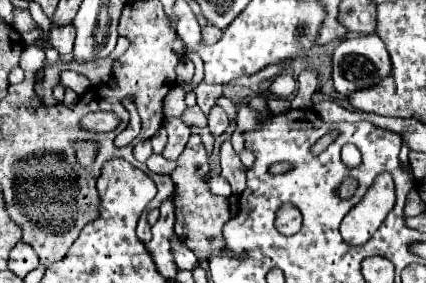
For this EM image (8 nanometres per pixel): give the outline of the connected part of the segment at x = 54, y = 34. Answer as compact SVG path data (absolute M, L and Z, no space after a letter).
M51 24L49 32L47 32L47 40L43 36L39 36L33 44L41 50L47 50L49 46L55 48L59 54L71 54L73 52L73 42L75 42L75 30L73 24Z

